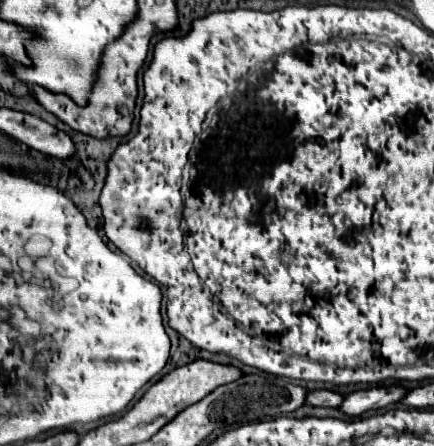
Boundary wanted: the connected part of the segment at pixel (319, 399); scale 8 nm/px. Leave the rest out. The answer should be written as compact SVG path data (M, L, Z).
M321 388L321 390L313 390L309 396L307 396L307 404L311 406L339 406L341 402L345 400L343 394L335 392L335 390L327 390L327 388Z

